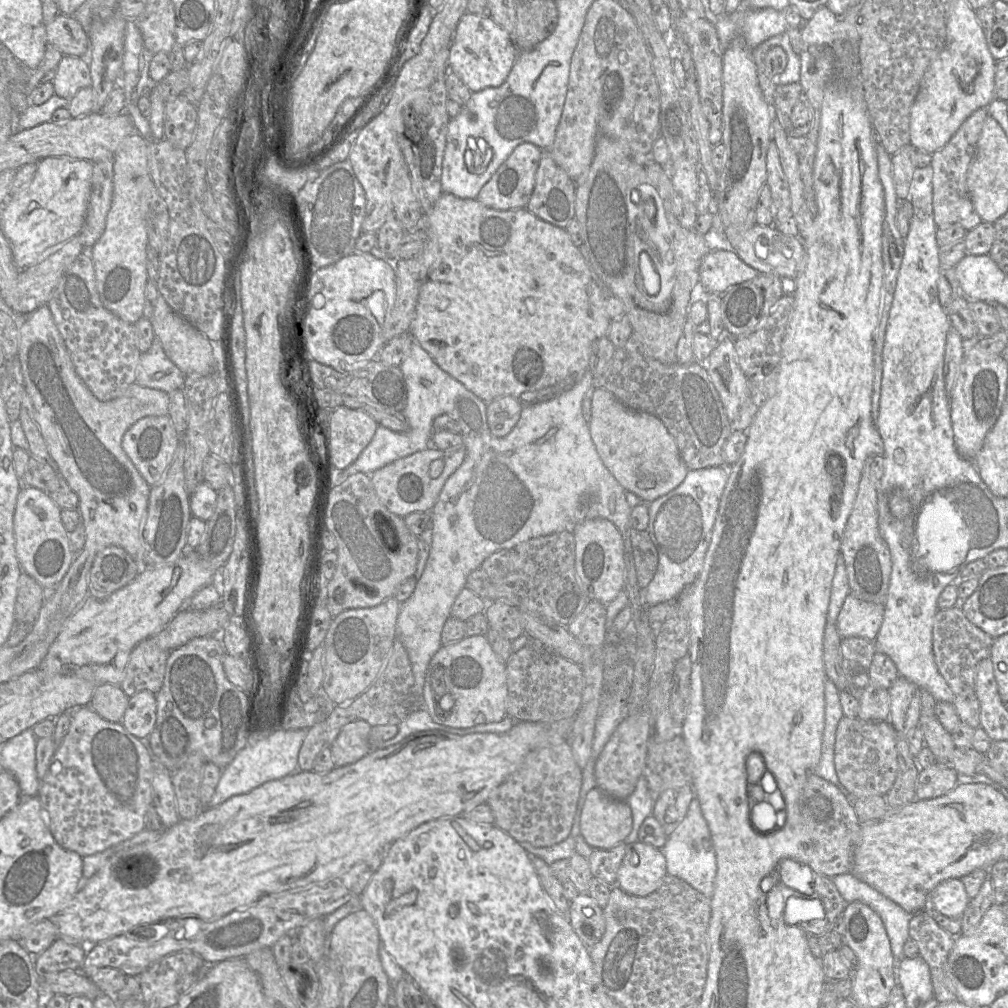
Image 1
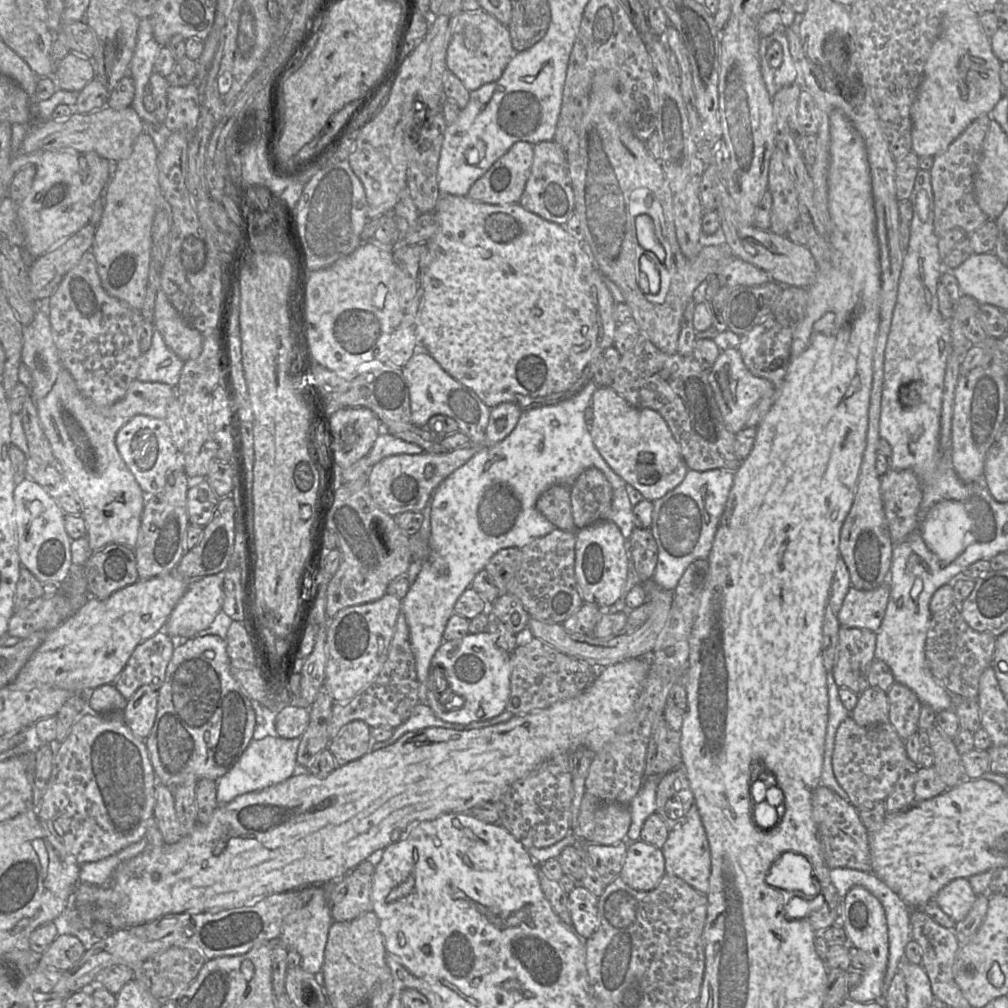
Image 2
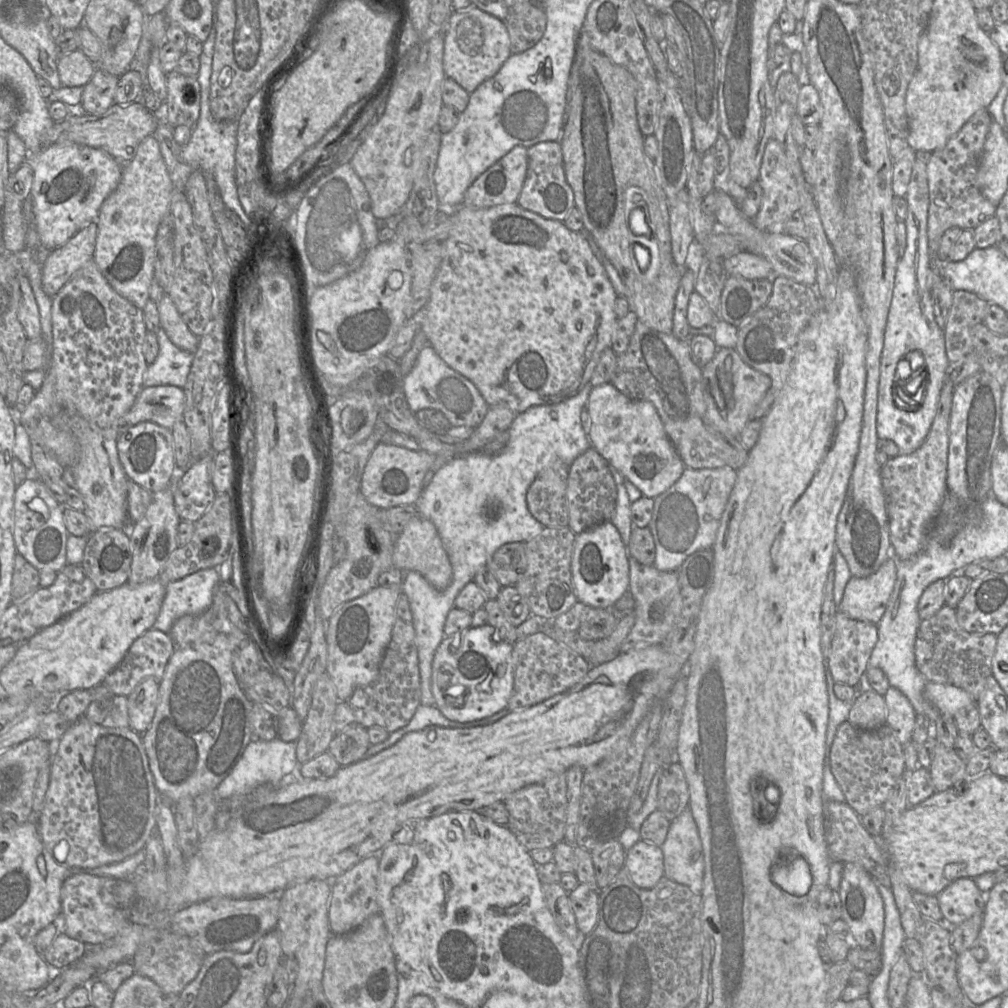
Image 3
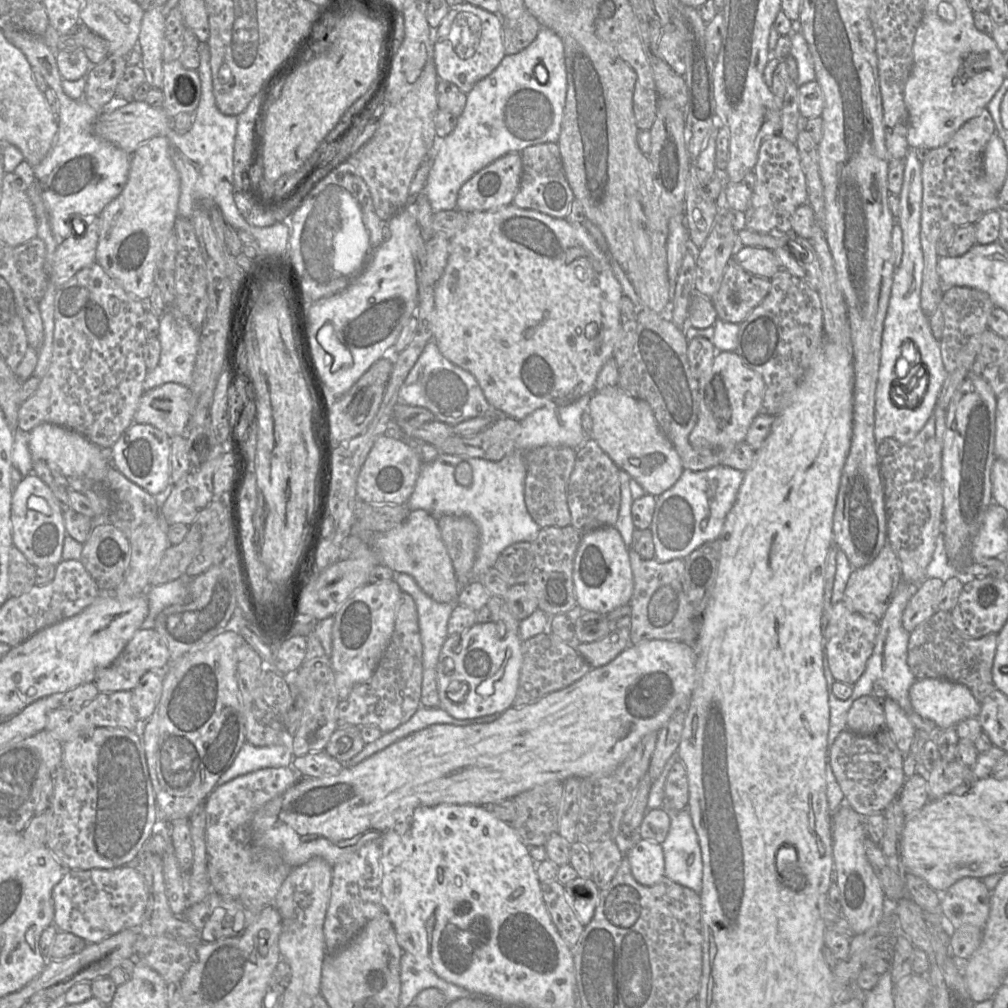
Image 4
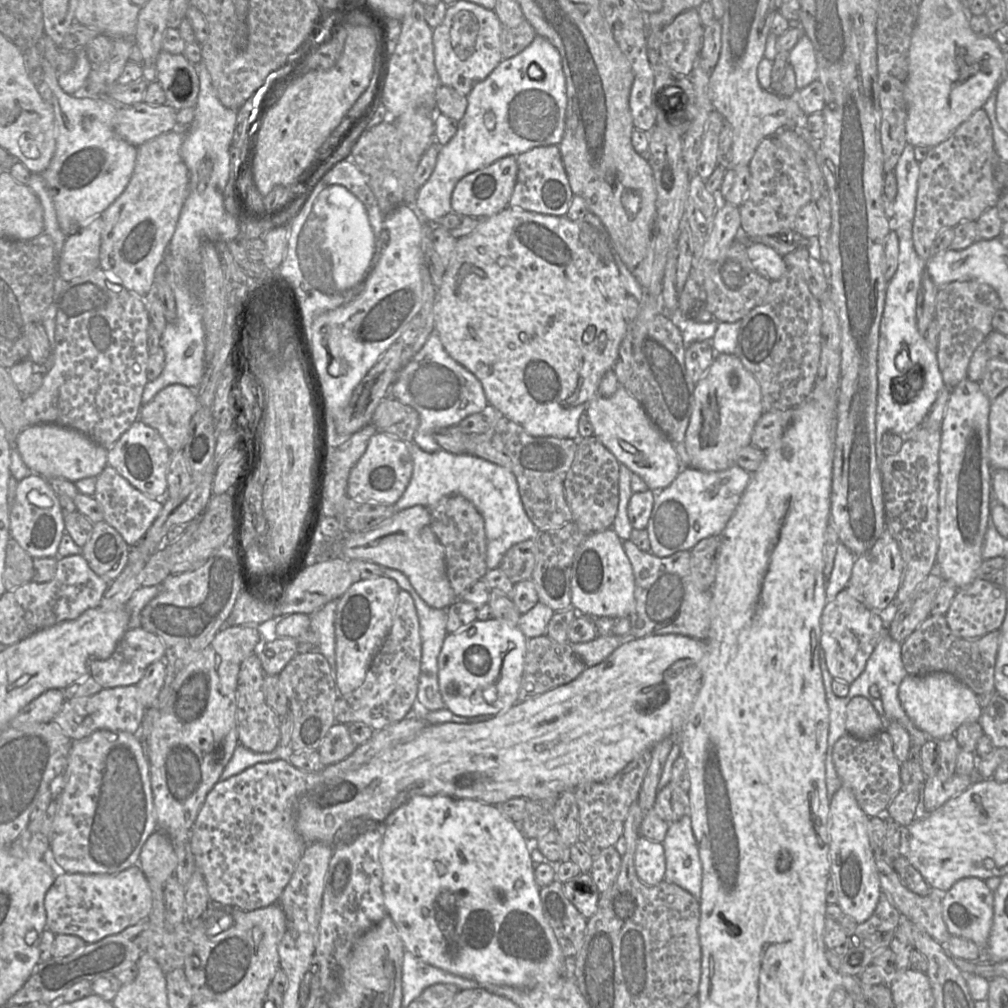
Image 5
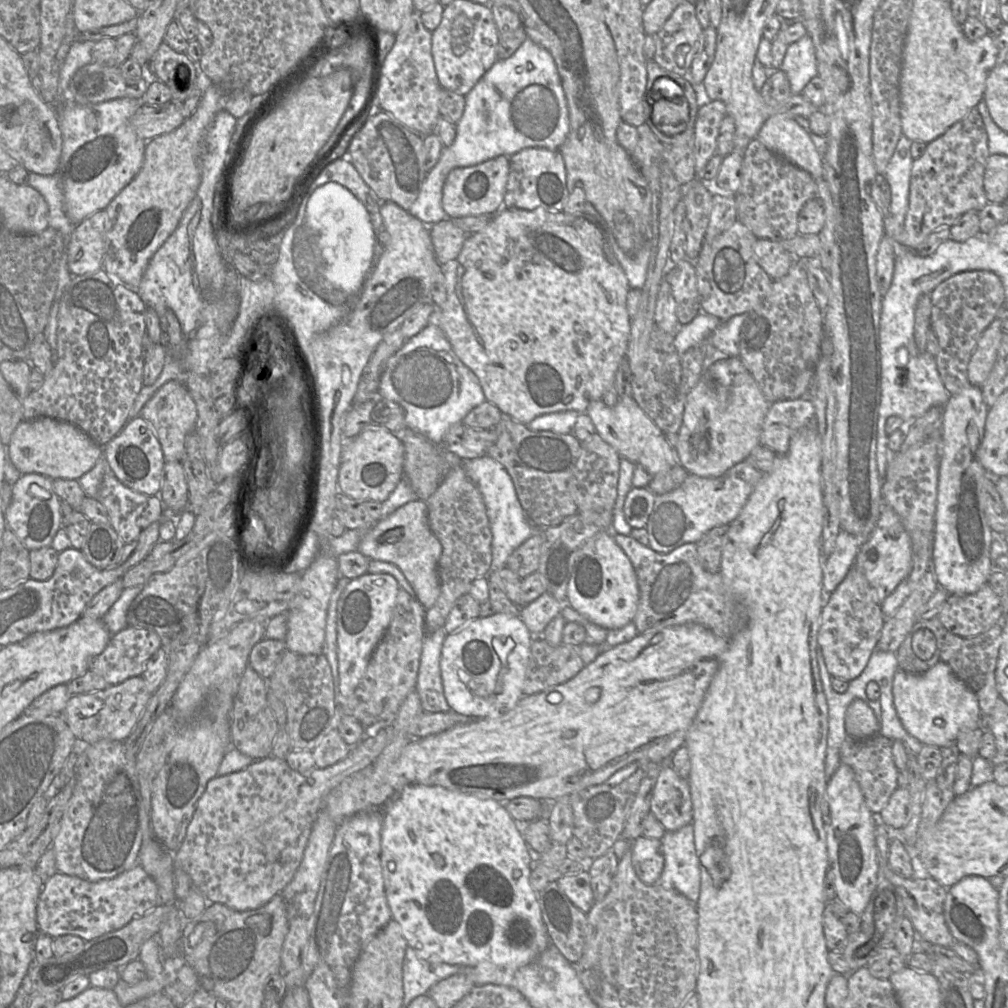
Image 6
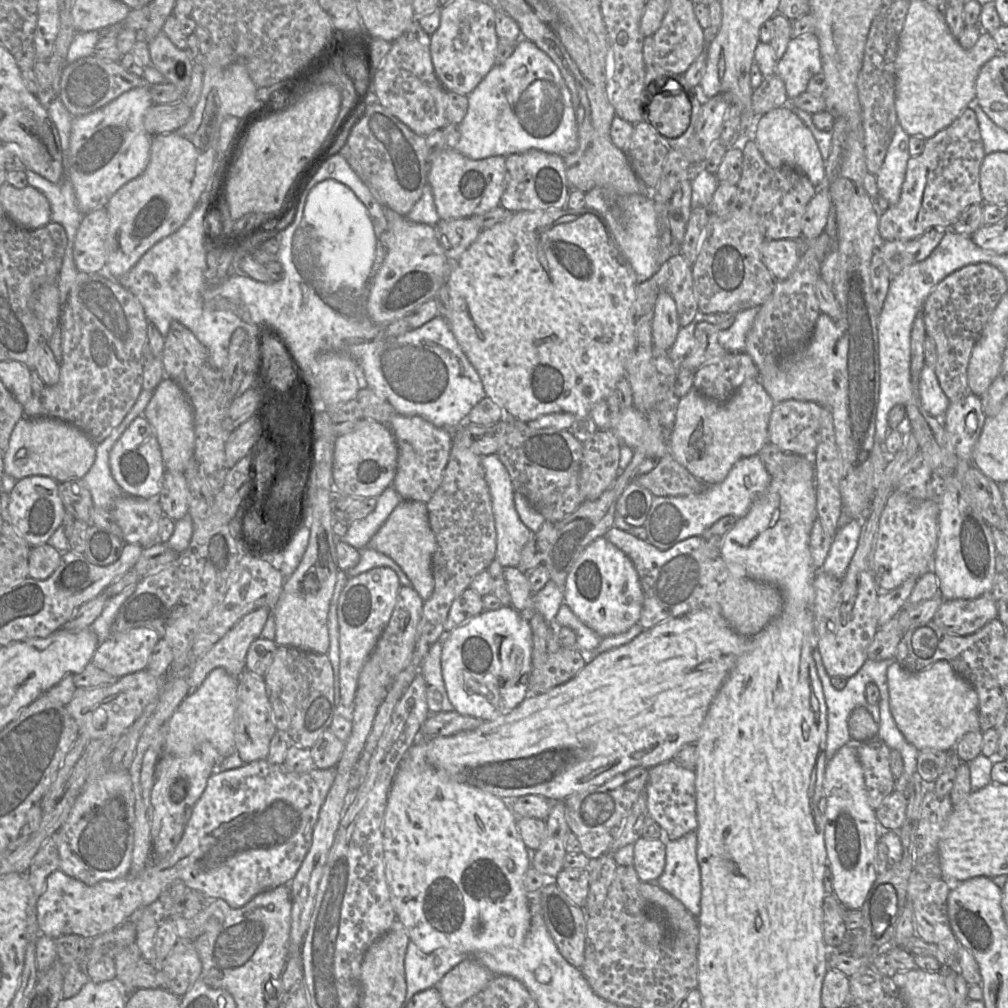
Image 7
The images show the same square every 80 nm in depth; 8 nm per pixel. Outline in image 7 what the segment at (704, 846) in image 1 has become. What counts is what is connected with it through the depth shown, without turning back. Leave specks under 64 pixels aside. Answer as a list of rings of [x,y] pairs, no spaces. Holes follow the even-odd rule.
[[[695,831],[677,840],[666,840],[665,867],[656,883],[679,900],[695,918],[699,917],[701,876]]]

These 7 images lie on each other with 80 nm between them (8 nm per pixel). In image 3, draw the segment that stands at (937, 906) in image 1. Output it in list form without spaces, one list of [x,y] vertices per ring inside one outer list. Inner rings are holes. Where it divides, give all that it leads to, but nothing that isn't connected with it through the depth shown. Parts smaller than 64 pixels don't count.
[[[959,878],[947,886],[937,896],[943,922],[949,927],[960,925],[976,913],[984,913],[986,894],[982,893],[972,878]]]

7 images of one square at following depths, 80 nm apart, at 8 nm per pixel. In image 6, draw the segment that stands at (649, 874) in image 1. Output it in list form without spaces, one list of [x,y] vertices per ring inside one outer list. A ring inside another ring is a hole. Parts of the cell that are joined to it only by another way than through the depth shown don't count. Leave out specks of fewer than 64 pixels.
[[[640,836],[632,842],[631,851],[638,878],[647,885],[657,884],[664,869],[661,840]]]

